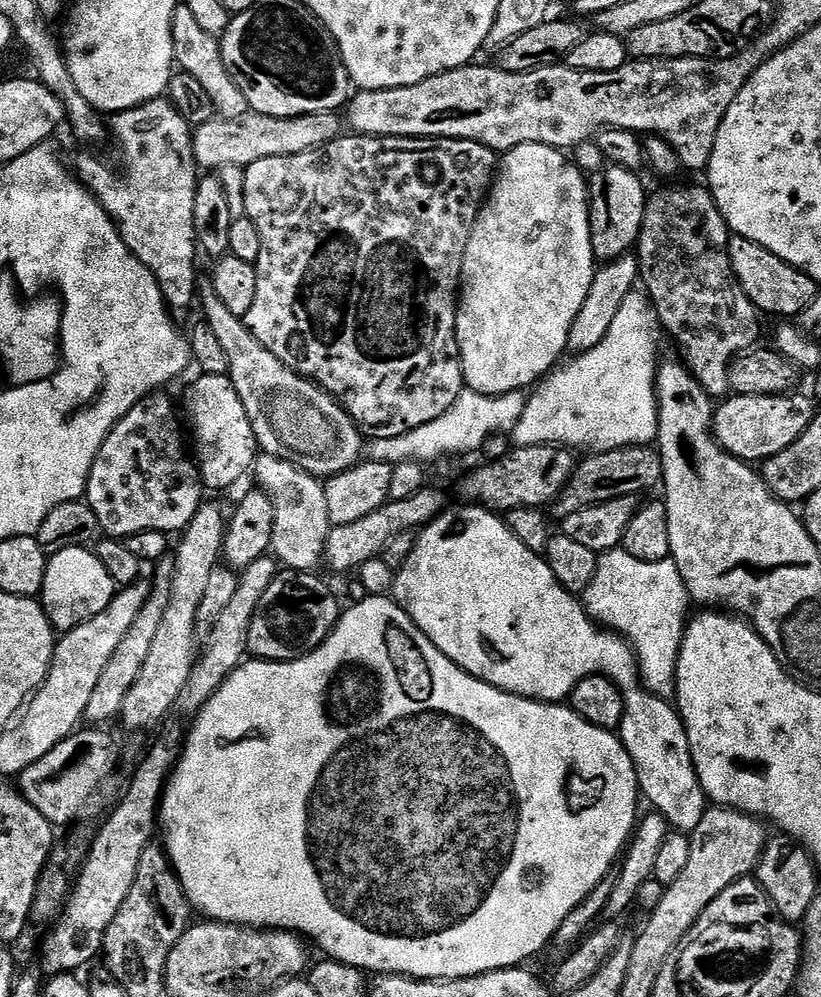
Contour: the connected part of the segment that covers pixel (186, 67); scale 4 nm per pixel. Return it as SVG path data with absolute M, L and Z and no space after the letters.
M184 3L176 7L172 19L172 41L176 51L175 63L179 71L190 74L190 78L194 78L206 89L206 94L210 94L210 102L219 119L238 118L249 112L246 94L238 90L234 78L230 78L224 65L224 55L220 53L221 41L217 37L206 34L206 30L202 30L202 25L194 19L194 13Z

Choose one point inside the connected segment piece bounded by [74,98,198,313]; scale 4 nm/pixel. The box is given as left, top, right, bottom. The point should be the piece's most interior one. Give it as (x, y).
(153, 206)

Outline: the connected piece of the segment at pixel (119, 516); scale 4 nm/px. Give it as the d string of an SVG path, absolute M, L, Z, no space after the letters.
M157 390L151 396L144 396L128 413L112 427L112 433L100 447L94 466L88 475L86 502L94 510L100 523L101 533L108 538L127 538L145 532L158 530L169 534L183 533L194 514L205 499L206 488L201 483L200 470L184 453L180 441L180 428L176 425L176 408L163 391Z

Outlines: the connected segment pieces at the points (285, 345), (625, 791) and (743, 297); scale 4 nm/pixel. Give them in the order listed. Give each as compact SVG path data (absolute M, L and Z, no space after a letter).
M347 134L341 140L332 140L323 146L315 148L313 152L306 154L294 154L286 158L262 158L262 162L254 162L249 168L243 169L244 176L244 208L243 215L250 217L254 226L258 226L258 234L262 234L262 254L258 254L256 259L256 277L258 278L258 290L254 290L254 306L242 318L244 324L274 354L283 362L287 368L293 368L299 376L306 380L311 380L313 384L324 389L345 412L357 428L365 437L374 439L392 439L398 435L404 435L416 427L424 426L428 422L439 418L446 410L453 406L454 400L458 398L460 392L464 391L464 371L460 368L460 343L456 341L456 309L458 307L458 293L460 291L460 271L462 270L462 258L466 250L468 234L472 231L473 221L475 221L494 180L494 169L498 164L498 156L493 149L487 148L485 144L479 144L473 140L441 140L439 138L413 138L411 136L358 136Z
M368 596L363 599L353 608L343 609L340 619L336 621L335 630L313 650L311 656L283 662L245 659L244 663L234 670L234 674L230 674L230 678L222 682L218 694L214 694L214 698L210 698L210 702L206 702L206 706L202 706L202 710L196 715L196 721L188 732L188 741L184 743L184 752L172 772L172 777L164 787L164 796L160 800L158 813L162 832L168 835L168 840L172 843L170 859L176 875L180 878L180 886L188 897L188 903L199 915L200 912L204 915L201 917L209 921L294 932L307 938L313 945L316 943L324 951L321 953L327 959L349 964L368 974L410 976L414 980L465 980L468 976L483 976L486 972L497 972L500 968L515 968L523 965L528 962L524 960L530 959L535 952L542 951L547 944L550 944L566 914L570 914L570 910L574 910L574 906L581 904L586 894L594 890L594 886L598 886L606 879L613 871L612 863L615 860L617 863L618 857L625 851L638 823L638 811L636 812L638 785L633 753L629 749L628 752L624 749L623 742L618 738L619 735L608 732L605 728L587 724L577 712L573 712L571 707L563 703L545 704L539 700L527 700L524 696L514 696L511 692L503 692L502 689L490 686L474 678L470 673L462 671L457 664L450 662L450 658L446 658L446 654L437 650L434 642L426 638L426 634L420 632L418 625L404 613L404 609L396 603L395 599L388 596Z
M672 186L649 195L636 247L640 282L653 307L655 319L676 343L684 367L700 383L702 390L713 398L729 395L728 367L732 365L732 357L749 351L760 336L761 317L732 273L729 235L730 229L707 187Z

